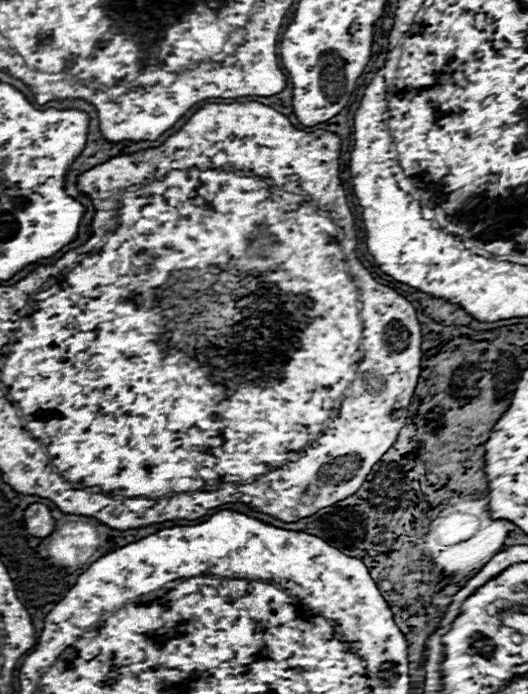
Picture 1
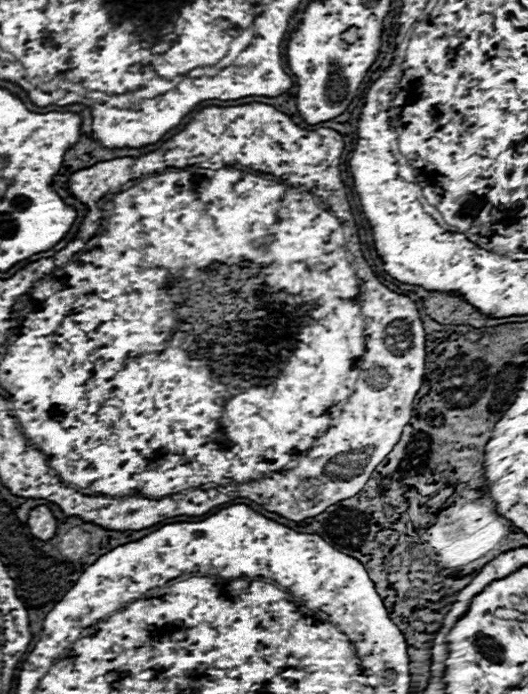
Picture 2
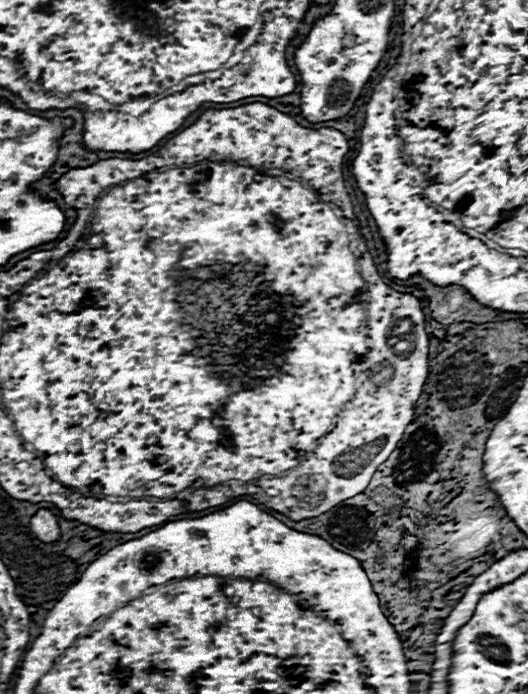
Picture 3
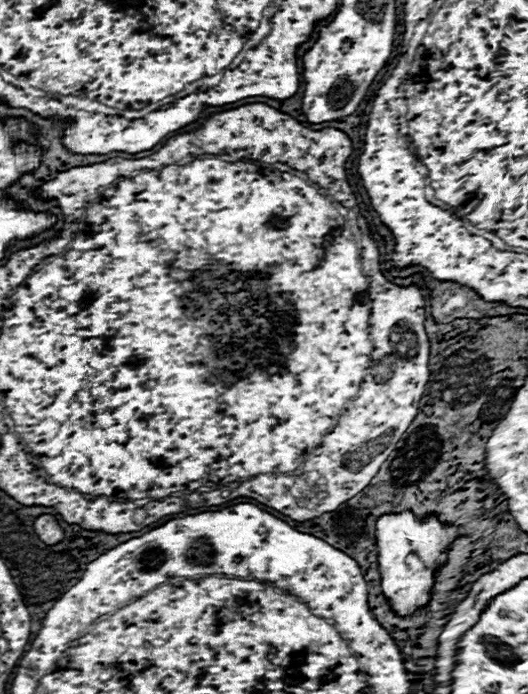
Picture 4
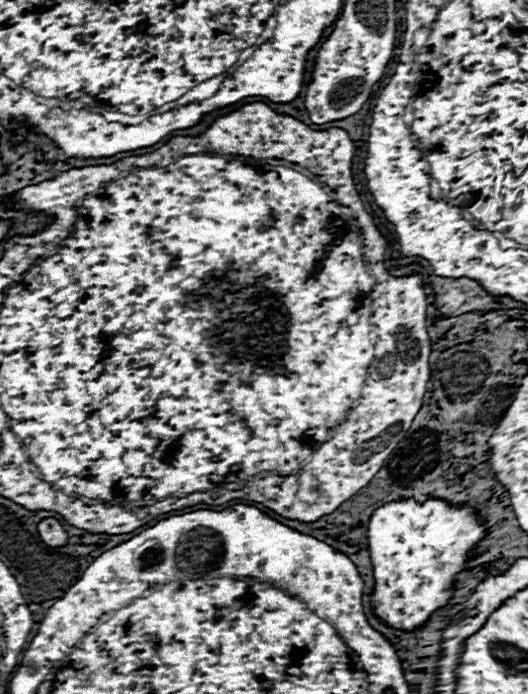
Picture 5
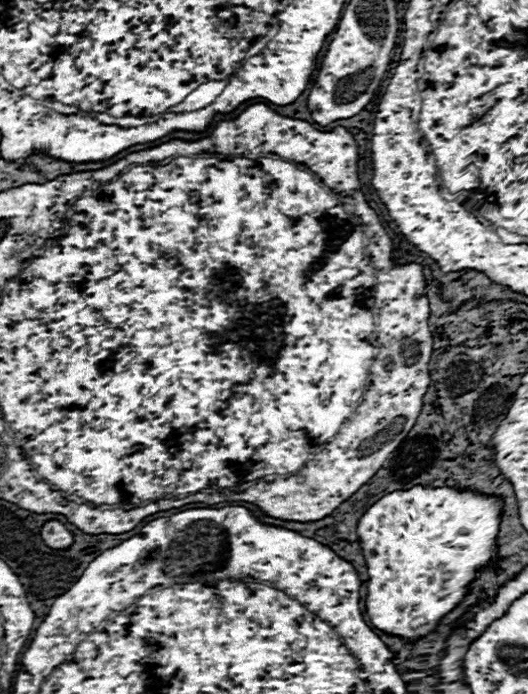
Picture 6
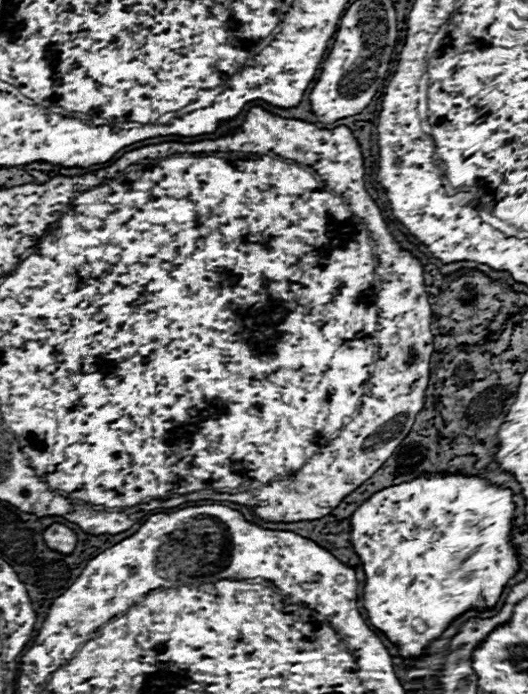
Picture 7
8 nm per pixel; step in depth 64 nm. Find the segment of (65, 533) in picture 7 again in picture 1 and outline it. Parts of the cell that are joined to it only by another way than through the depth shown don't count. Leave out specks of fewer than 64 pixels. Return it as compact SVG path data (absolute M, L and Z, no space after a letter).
M30 504L24 510L24 522L26 522L26 530L36 538L46 538L56 528L56 522L50 514L50 508L44 504Z

